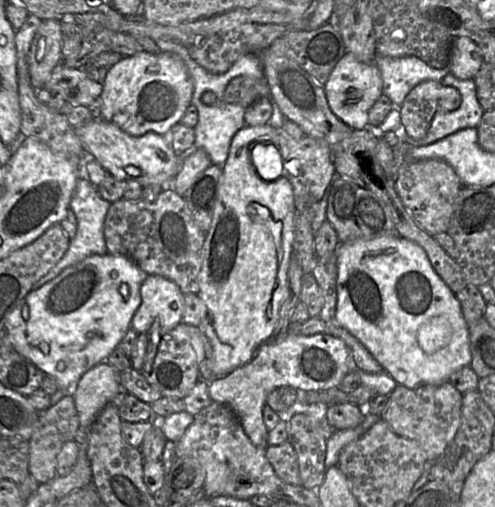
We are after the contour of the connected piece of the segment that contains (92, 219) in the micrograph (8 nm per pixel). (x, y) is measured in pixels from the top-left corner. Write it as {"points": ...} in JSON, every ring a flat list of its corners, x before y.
{"points":[[79,178,77,180,69,205,69,209,74,212,77,219,76,235,70,240,70,245,64,256,46,275,35,282,32,290,42,287,44,284,58,276,65,268,82,261,88,256,94,254,104,255,108,253,104,236,104,222,110,205,110,202,100,196,97,187,93,186,87,179]]}

